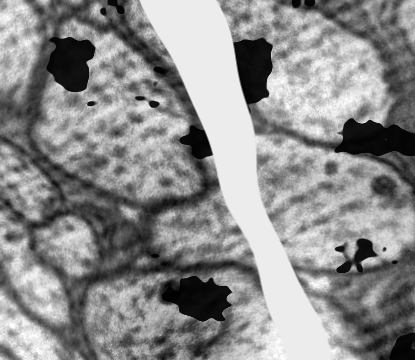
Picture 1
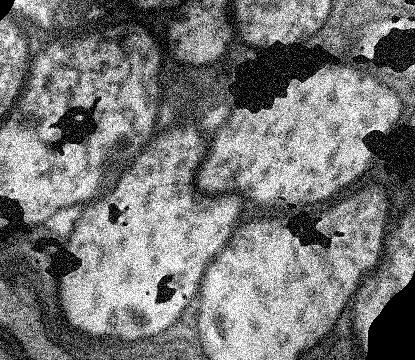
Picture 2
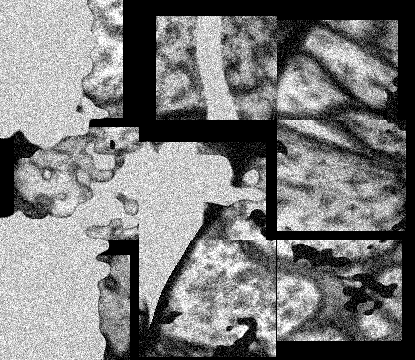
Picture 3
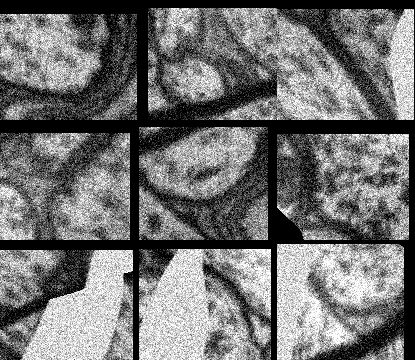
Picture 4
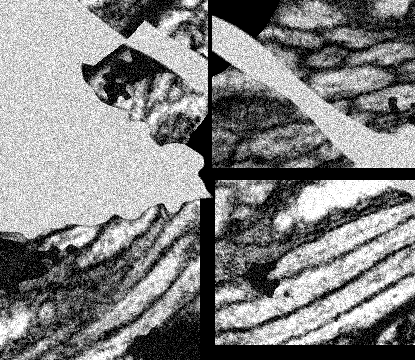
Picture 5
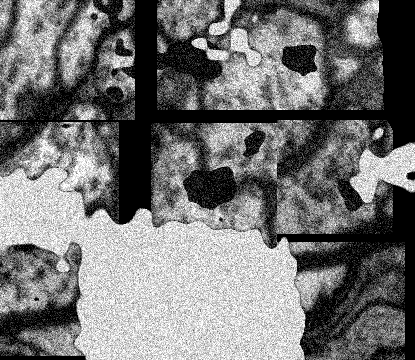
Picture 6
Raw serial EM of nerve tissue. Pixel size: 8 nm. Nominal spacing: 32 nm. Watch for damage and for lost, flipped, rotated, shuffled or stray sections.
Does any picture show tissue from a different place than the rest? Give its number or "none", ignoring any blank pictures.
5

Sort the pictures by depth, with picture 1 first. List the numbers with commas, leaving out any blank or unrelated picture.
1, 4, 2, 6, 3

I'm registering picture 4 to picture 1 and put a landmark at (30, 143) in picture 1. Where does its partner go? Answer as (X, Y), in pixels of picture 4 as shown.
(47, 209)

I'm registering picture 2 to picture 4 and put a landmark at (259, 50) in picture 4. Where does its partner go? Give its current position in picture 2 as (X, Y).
(240, 120)

